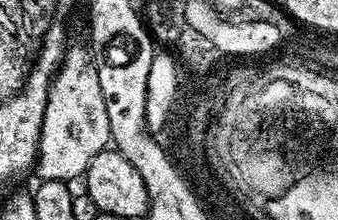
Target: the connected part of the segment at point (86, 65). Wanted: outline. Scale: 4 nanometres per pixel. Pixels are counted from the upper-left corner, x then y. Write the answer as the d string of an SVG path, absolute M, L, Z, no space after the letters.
M82 46L67 49L50 85L41 140L38 142L38 157L34 165L34 172L37 172L41 181L56 179L72 182L76 177L83 177L92 156L107 149L110 142L107 105L101 95L93 51Z

